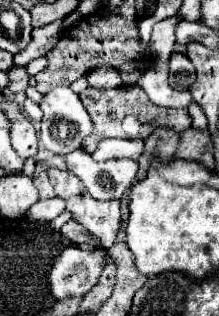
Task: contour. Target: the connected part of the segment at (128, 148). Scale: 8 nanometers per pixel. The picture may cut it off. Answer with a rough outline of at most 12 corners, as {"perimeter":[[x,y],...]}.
{"perimeter":[[98,141],[94,161],[112,157],[138,159],[142,141]]}

